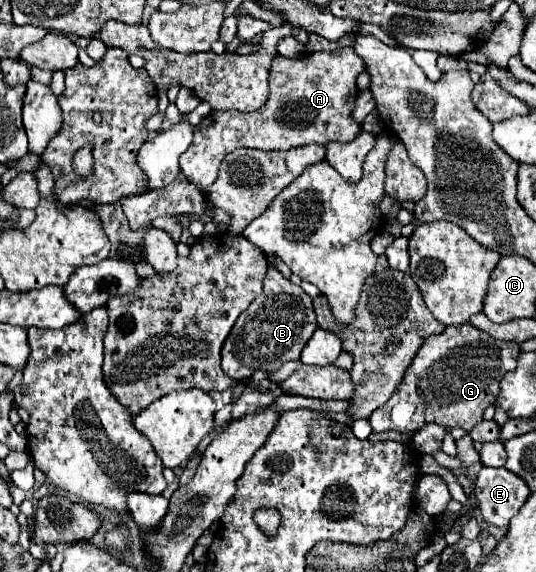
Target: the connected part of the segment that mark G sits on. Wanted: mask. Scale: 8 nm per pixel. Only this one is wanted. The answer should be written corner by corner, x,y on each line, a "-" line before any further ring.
461,323
445,327
443,333
431,335
423,341
395,395
369,417
373,433
413,433
427,423
437,423
445,429
473,429
483,421
483,411
495,401
505,373
517,367
519,353
517,343
491,339
491,335
473,325

